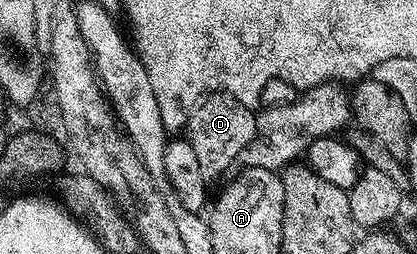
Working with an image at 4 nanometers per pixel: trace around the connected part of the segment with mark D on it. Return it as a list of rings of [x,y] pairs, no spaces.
[[[214,93],[204,98],[195,109],[186,117],[186,140],[194,147],[198,164],[202,167],[202,175],[208,183],[214,182],[215,177],[220,177],[233,164],[239,162],[242,149],[255,139],[257,114],[247,109],[242,103],[238,103],[236,97],[230,97],[227,93]]]

